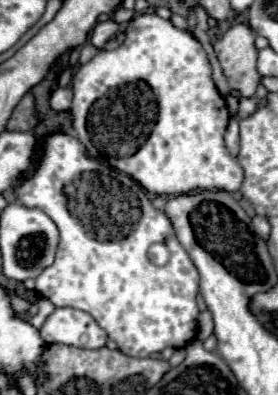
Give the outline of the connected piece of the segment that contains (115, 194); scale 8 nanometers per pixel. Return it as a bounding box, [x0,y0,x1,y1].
[18,133,198,357]

